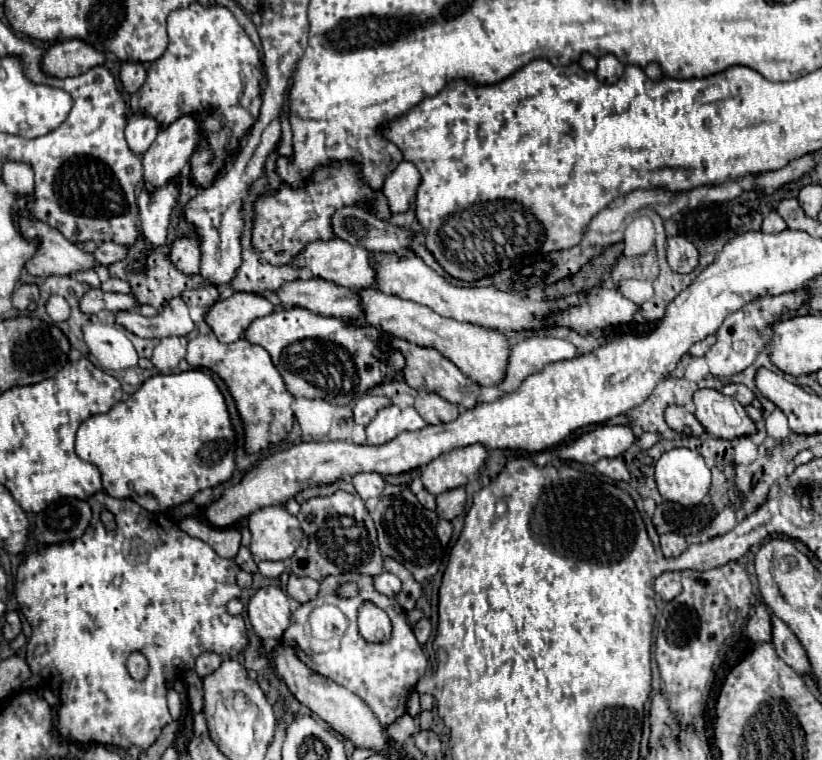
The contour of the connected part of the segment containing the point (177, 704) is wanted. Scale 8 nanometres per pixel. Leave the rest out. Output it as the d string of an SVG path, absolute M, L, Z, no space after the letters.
M168 689L167 704L172 718L178 720L182 715L182 701L180 695L174 689Z

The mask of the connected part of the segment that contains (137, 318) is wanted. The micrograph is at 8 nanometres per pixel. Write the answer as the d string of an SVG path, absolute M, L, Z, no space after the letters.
M182 298L170 300L170 304L154 318L146 318L138 310L116 312L116 324L124 326L140 338L188 336L194 330L194 322L190 320L188 306Z

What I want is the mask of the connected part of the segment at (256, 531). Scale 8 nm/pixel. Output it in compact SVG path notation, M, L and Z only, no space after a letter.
M266 506L248 516L248 528L242 530L242 546L252 544L250 552L256 562L288 560L302 542L302 528L296 516L290 516L282 506Z

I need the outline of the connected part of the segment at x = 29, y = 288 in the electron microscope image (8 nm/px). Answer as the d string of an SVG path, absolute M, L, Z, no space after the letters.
M22 284L12 294L12 306L16 310L26 310L32 300L38 300L38 294L40 294L40 290L36 284Z

